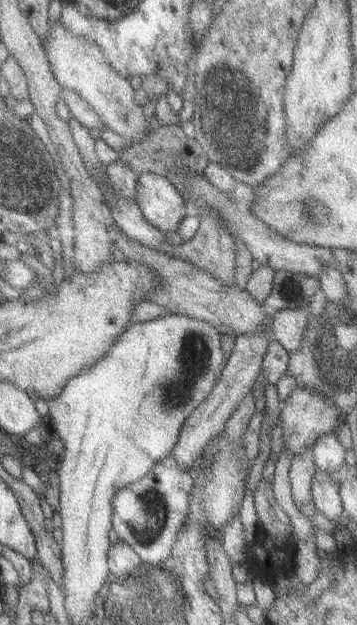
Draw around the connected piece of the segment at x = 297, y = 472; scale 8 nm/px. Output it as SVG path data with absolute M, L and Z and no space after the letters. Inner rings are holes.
M311 447L292 457L288 471L292 498L299 511L306 516L317 513L312 500L312 481L315 472L316 468Z

